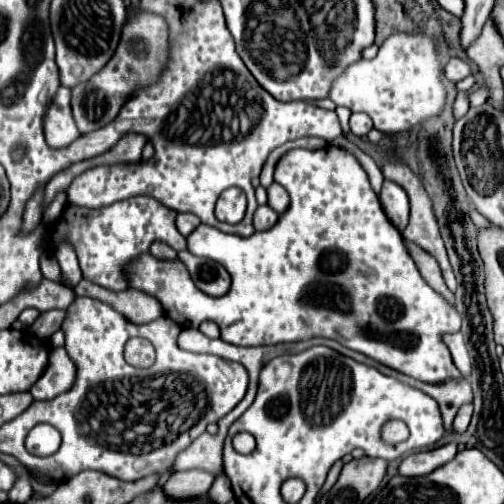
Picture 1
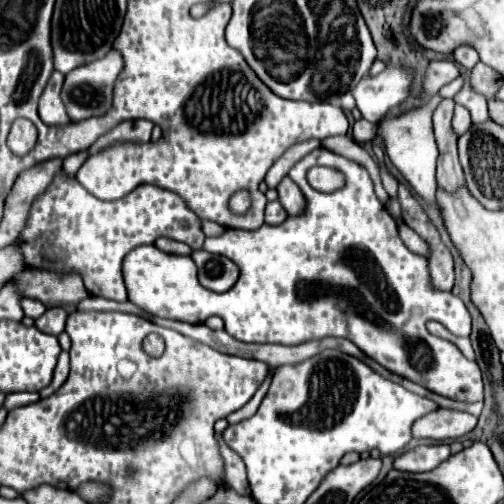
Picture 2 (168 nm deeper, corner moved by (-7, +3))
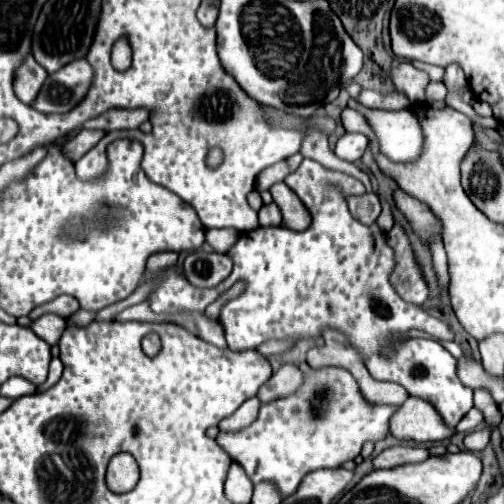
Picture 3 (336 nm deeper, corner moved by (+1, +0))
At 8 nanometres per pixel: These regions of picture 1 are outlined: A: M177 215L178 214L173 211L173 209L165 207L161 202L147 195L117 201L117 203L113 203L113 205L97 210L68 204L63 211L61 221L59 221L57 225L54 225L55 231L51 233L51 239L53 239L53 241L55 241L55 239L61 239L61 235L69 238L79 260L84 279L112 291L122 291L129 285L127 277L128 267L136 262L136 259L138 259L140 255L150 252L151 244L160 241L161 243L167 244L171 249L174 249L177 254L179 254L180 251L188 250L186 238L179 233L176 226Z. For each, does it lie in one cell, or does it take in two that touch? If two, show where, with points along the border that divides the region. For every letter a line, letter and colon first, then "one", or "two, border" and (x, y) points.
A: one

